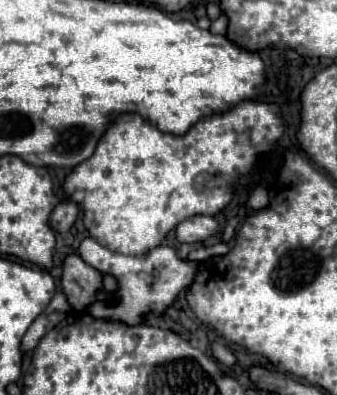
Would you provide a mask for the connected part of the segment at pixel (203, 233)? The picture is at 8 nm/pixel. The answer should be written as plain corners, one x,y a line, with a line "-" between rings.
193,215
177,225
175,233
181,243
197,243
213,237
219,231
219,223
209,215

